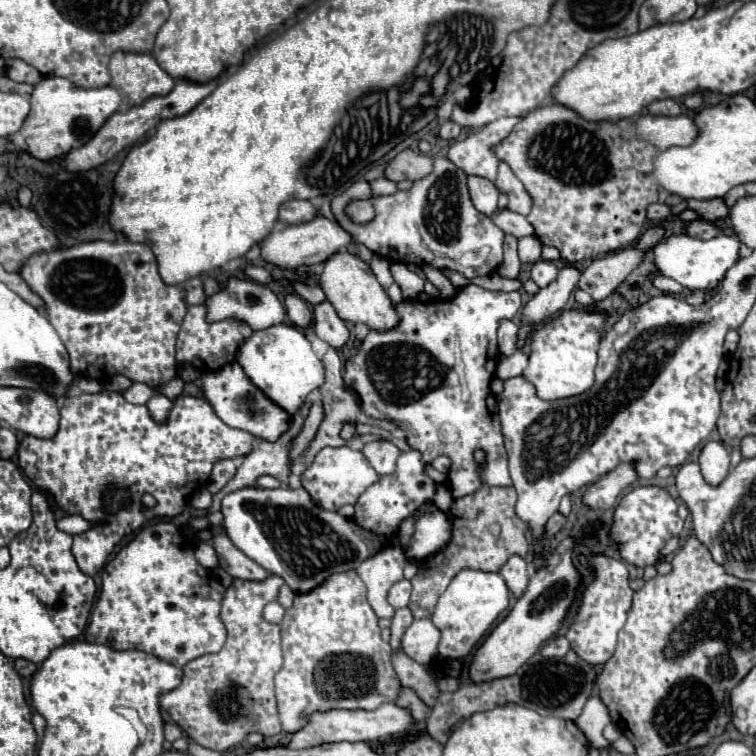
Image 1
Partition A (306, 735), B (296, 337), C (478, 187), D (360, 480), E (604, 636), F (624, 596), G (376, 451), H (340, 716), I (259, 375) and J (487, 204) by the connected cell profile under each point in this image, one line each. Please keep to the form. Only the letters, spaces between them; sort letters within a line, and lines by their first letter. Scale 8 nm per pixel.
A H
B I
C J
D
E F
G

